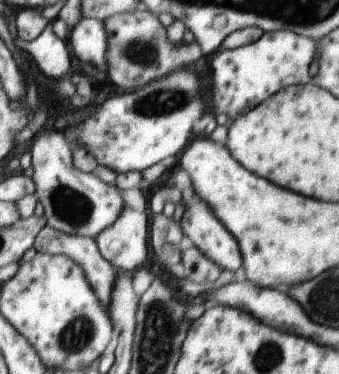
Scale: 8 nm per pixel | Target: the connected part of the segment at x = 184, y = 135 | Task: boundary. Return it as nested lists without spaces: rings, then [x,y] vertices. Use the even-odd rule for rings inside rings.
[[[186,68],[175,70],[165,77],[152,81],[146,87],[123,92],[119,96],[107,98],[98,108],[98,112],[90,116],[80,125],[74,126],[70,132],[65,132],[73,144],[84,145],[99,164],[114,170],[118,175],[128,171],[140,171],[150,168],[156,162],[169,163],[176,160],[182,150],[190,144],[194,124],[200,120],[204,112],[204,100],[200,94],[200,75]]]

